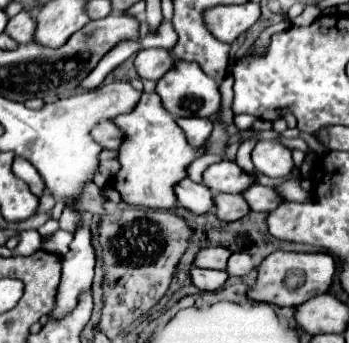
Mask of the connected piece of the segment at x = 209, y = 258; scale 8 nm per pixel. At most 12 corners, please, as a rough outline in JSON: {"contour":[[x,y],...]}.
{"contour":[[206,247],[196,253],[194,265],[226,269],[230,251]]}

